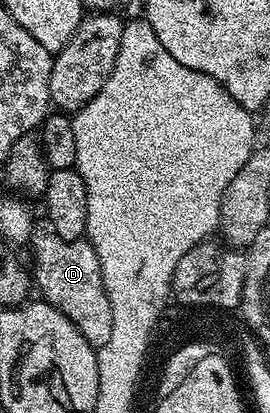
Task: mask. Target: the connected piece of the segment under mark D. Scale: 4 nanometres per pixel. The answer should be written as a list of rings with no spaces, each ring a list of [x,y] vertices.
[[[44,219],[37,220],[33,224],[31,245],[32,261],[36,264],[34,285],[38,293],[40,289],[39,296],[43,300],[49,301],[54,307],[58,307],[58,311],[62,311],[62,315],[66,315],[66,319],[70,319],[70,323],[74,323],[74,327],[78,327],[78,331],[82,331],[82,337],[86,339],[86,343],[90,343],[93,349],[100,350],[110,339],[110,331],[114,328],[114,315],[110,307],[110,299],[106,295],[106,287],[102,283],[102,271],[94,247],[86,239],[79,241],[62,239],[62,235],[55,233],[52,226]]]

